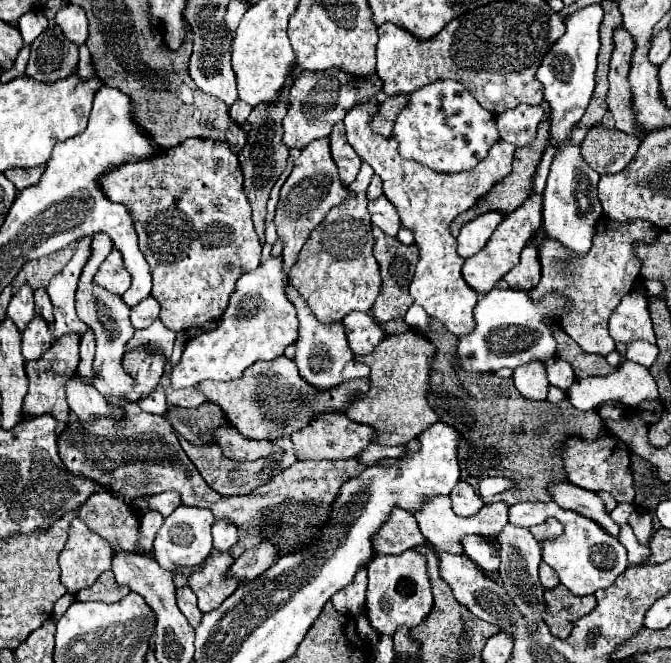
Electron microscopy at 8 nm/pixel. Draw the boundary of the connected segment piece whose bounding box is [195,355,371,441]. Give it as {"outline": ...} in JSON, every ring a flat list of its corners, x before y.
{"outline":[[285,355,273,359,273,361,257,361,249,369,245,369,243,377,227,383,219,381,203,381,195,385,207,401,219,405,227,417,227,421,245,437,251,439,279,439,285,435,285,431,299,431,299,427,307,427,311,421,315,421,319,415,325,413,343,413,351,405,357,403,359,395,369,389,369,377,353,379,345,385,319,391,311,383,307,383,295,365,293,359,287,359]]}

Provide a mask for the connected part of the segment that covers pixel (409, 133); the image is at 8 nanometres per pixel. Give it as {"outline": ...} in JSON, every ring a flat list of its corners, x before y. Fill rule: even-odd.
{"outline":[[439,79,435,83,423,85,409,95,407,105,399,111,397,119,393,121,393,135,399,145,399,155,411,161,417,161,433,171,439,173,459,173,473,169,479,161,483,161,489,149,499,141,499,131,495,125,495,115,479,105,475,95,459,81,453,79]]}

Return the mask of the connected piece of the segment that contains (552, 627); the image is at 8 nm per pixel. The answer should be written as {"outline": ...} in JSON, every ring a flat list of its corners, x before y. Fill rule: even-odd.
{"outline":[[559,585,555,589,545,591,545,601,549,605,547,613,547,627,555,637,567,637,573,629,573,623,587,615,595,607,595,597,585,595,585,597,575,597,567,591,567,587]]}

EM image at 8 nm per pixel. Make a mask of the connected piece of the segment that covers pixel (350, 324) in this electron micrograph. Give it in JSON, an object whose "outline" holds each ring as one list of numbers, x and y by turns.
{"outline":[[351,313,343,319,349,347,355,351,355,355,371,353,385,337,385,331,381,325,369,315,369,313]]}

